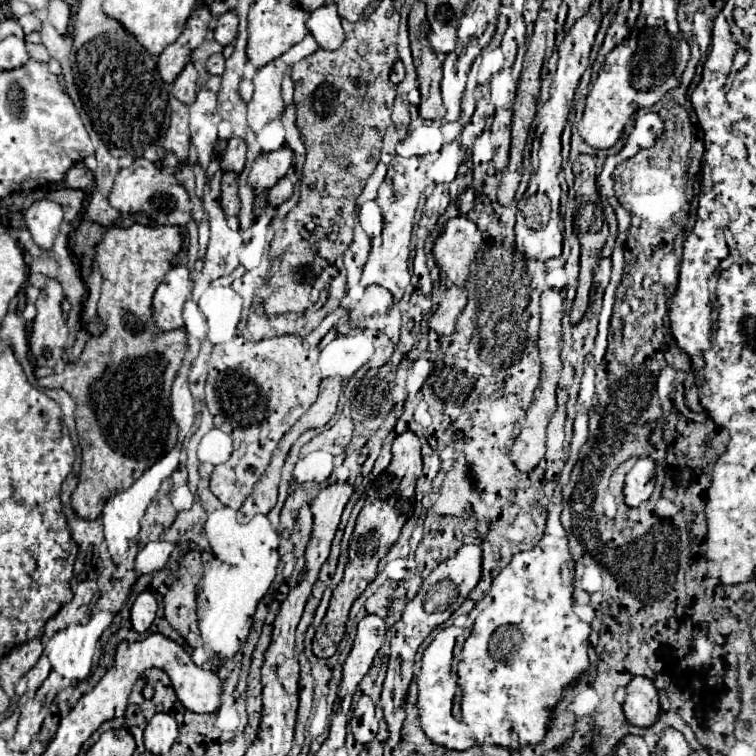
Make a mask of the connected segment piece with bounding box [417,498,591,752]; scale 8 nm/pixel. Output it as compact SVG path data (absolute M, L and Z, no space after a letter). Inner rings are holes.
M553 498L549 504L549 518L547 518L547 528L545 534L541 538L541 542L527 550L527 552L519 552L513 556L513 560L501 570L501 574L493 580L491 590L485 594L483 600L477 602L477 614L471 620L471 626L465 628L457 628L457 626L449 626L443 628L441 632L437 632L437 636L433 638L433 642L425 648L423 652L423 660L421 660L421 672L417 676L417 688L419 688L419 698L417 698L417 708L419 708L419 726L425 732L425 736L433 742L439 744L447 750L467 750L471 746L483 746L483 744L497 744L497 746L505 746L511 750L519 750L523 746L529 744L539 744L551 724L551 710L561 702L561 694L563 688L573 686L581 680L583 674L589 672L589 658L587 658L587 648L589 648L589 632L591 626L583 620L579 620L573 614L573 568L575 562L571 558L569 552L569 542L567 542L567 532L561 526L561 498Z

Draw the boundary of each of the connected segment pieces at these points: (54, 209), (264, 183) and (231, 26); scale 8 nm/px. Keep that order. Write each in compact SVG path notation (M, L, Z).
M43 198L33 202L23 216L35 244L43 250L49 250L59 232L59 224L63 222L63 208L57 202Z
M283 146L275 152L267 152L267 154L261 154L249 176L247 176L247 184L255 190L255 188L271 188L275 186L275 182L279 182L279 178L285 178L289 168L293 166L293 152Z
M225 12L223 16L219 16L217 20L217 28L215 28L215 40L221 46L231 44L237 38L237 16L235 12Z

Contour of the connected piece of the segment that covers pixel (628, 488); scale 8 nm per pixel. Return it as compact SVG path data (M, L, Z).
M639 458L625 480L625 504L639 506L653 494L655 488L655 462L651 458Z

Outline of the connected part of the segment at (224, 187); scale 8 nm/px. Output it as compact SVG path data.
M225 172L221 180L221 198L219 204L225 212L225 216L237 216L239 212L239 196L237 196L237 174Z

